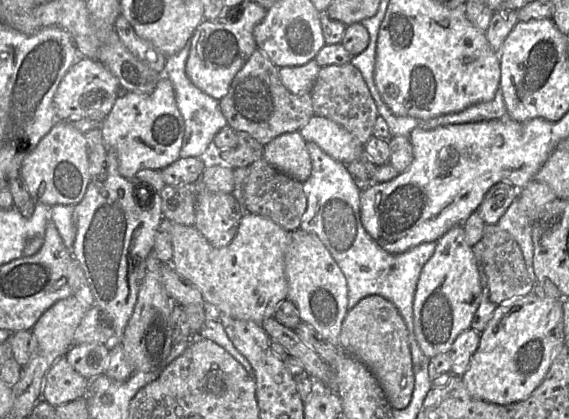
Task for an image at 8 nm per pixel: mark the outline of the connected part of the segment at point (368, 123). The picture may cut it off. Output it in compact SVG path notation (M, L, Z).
M351 63L320 67L309 94L315 115L341 125L363 145L373 136L378 108L361 72Z

